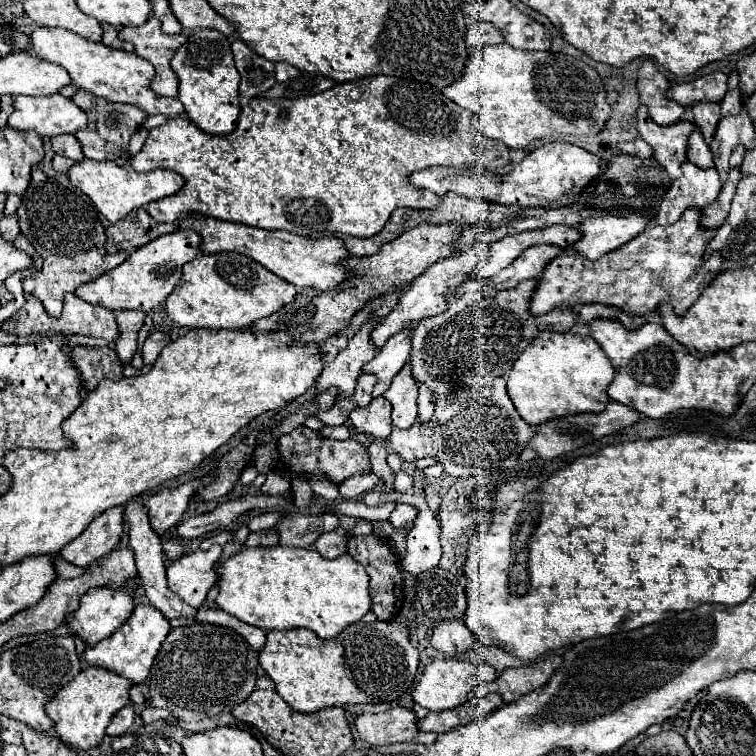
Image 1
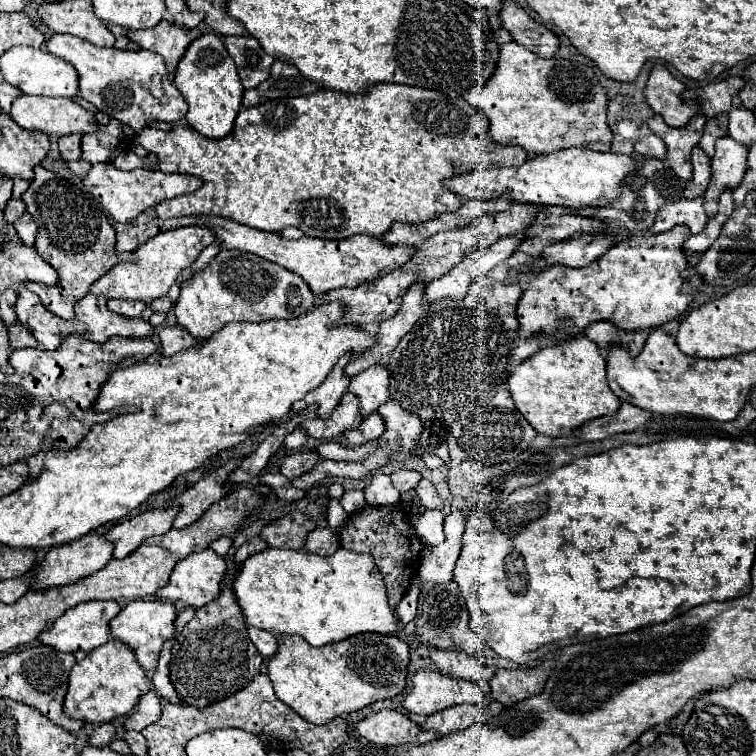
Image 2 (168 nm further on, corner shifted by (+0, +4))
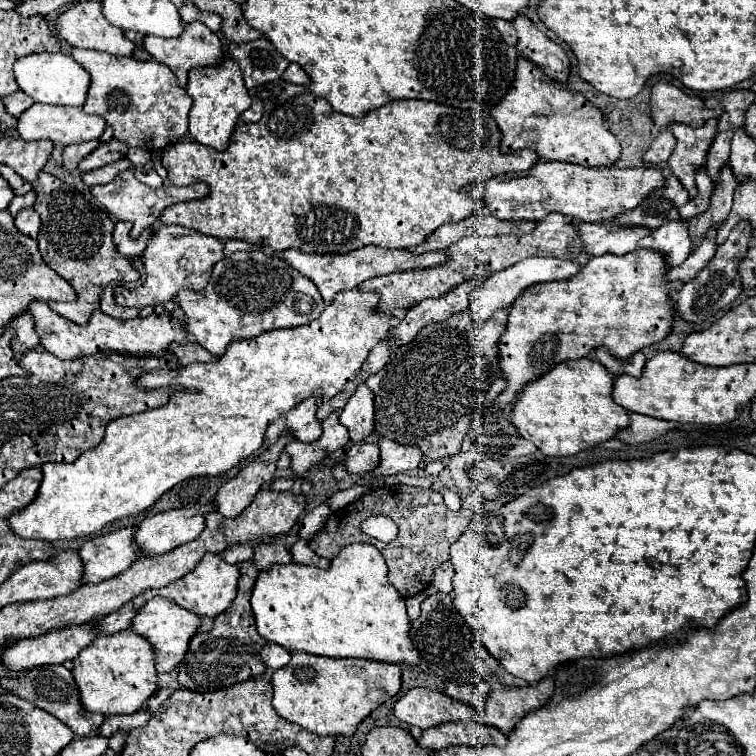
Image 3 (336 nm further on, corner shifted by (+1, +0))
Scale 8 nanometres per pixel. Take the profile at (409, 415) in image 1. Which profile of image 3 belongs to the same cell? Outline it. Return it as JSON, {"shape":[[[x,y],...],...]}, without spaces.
{"shape":[[[384,437],[384,445],[380,447],[380,463],[368,473],[370,477],[386,477],[404,471],[412,471],[420,465],[422,451],[418,445],[402,445],[394,439]]]}

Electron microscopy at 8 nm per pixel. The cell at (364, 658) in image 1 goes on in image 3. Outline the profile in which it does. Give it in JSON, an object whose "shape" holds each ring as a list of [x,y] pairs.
{"shape":[[[294,651],[286,667],[274,671],[272,705],[280,717],[316,735],[352,735],[384,701],[400,691],[400,665],[374,659],[332,659]]]}

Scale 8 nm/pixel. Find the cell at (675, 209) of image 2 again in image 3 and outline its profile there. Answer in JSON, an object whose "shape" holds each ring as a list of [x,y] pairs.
{"shape":[[[684,219],[664,223],[662,227],[654,229],[650,235],[642,237],[638,245],[644,249],[656,249],[666,253],[668,267],[684,263],[684,259],[694,249],[692,237],[688,235],[688,223]]]}

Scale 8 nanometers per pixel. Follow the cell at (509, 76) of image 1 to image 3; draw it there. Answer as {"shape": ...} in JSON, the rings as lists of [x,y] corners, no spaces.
{"shape":[[[518,57],[514,81],[500,103],[490,109],[490,115],[502,131],[502,153],[528,147],[536,151],[540,159],[576,163],[584,167],[612,165],[620,157],[620,143],[604,127],[602,111],[582,93],[572,91],[568,83],[554,83],[548,79],[538,65],[524,57]]]}

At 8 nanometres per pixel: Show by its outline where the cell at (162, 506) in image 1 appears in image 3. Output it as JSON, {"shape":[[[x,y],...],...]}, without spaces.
{"shape":[[[136,525],[86,541],[80,547],[84,559],[84,583],[98,583],[126,571],[138,559]]]}

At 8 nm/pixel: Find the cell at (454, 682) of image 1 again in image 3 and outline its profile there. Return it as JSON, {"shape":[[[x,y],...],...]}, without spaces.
{"shape":[[[414,687],[394,703],[394,715],[408,725],[428,729],[448,721],[472,721],[476,711],[474,707],[454,701],[440,691]]]}

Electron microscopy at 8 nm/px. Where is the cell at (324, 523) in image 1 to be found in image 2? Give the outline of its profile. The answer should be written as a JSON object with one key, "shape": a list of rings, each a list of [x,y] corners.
{"shape":[[[291,513],[263,527],[261,539],[269,547],[277,547],[277,549],[303,549],[305,537],[313,529],[315,523],[307,519],[303,513]]]}

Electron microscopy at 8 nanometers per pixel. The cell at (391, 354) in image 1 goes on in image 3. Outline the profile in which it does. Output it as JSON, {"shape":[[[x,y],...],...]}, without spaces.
{"shape":[[[362,383],[340,413],[340,423],[350,431],[352,443],[364,441],[368,435],[374,433],[374,415],[374,395]]]}

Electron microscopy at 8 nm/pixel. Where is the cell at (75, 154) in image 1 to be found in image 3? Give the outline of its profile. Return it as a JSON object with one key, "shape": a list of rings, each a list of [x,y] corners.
{"shape":[[[86,141],[86,143],[78,143],[78,145],[66,145],[64,153],[62,153],[62,163],[68,171],[74,171],[80,163],[80,159],[84,155],[88,155],[90,151],[94,151],[94,147],[98,147],[98,141]]]}

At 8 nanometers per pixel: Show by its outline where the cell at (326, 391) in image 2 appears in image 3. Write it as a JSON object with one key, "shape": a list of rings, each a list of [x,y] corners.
{"shape":[[[308,397],[302,403],[298,403],[286,417],[288,427],[294,431],[294,435],[300,441],[316,441],[322,435],[322,423],[316,417],[318,399]]]}

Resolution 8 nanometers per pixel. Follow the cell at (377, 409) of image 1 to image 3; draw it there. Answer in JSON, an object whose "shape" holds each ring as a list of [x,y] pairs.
{"shape":[[[354,443],[346,453],[346,469],[352,475],[364,475],[374,465],[378,465],[378,445],[376,443]]]}

